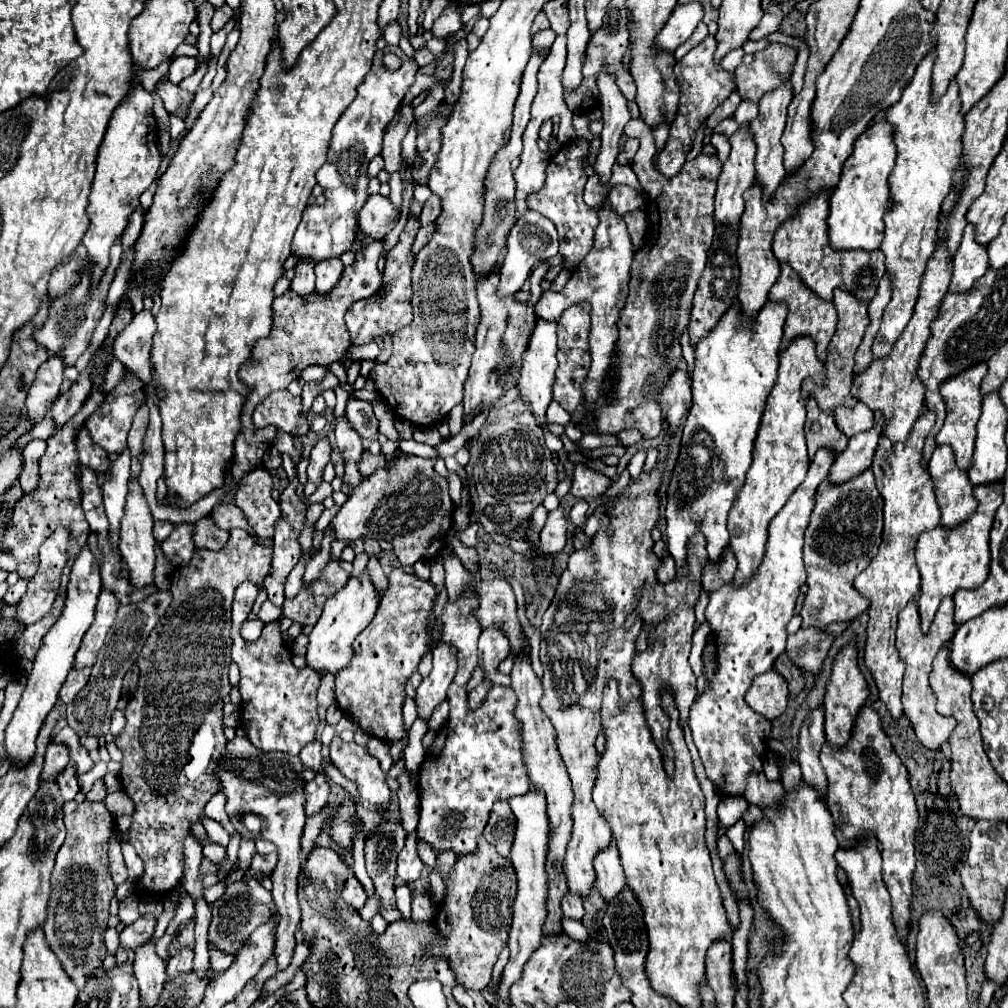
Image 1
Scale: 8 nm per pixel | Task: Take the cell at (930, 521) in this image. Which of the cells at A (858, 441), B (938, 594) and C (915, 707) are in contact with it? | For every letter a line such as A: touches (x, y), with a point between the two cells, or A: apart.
A: touches (874, 453)
B: touches (915, 559)
C: touches (899, 656)

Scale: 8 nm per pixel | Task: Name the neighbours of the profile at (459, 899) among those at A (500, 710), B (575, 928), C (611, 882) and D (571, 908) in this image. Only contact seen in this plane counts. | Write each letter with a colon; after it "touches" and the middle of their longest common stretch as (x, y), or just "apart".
A: touches (475, 850)
B: apart
C: apart
D: apart

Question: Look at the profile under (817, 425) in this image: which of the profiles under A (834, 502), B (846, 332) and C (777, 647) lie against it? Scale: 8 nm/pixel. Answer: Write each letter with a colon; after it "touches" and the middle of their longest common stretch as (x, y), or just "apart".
A: apart
B: touches (817, 404)
C: touches (827, 449)

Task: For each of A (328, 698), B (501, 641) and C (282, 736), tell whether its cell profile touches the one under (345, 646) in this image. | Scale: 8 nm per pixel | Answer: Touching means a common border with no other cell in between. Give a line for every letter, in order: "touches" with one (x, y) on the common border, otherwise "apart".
A: touches (328, 674)
B: apart
C: touches (314, 670)

